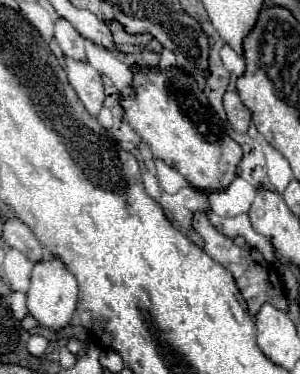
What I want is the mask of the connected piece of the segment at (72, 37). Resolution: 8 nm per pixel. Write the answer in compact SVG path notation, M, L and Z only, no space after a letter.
M58 18L54 24L54 38L58 40L62 52L70 58L76 60L84 60L84 38L76 32L76 28L66 20L66 18Z

